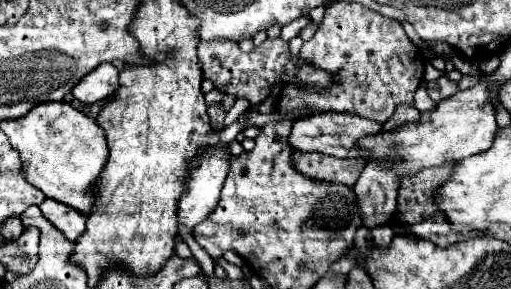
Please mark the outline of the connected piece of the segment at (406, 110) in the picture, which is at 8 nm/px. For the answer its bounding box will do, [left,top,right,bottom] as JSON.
[384,104,420,132]

